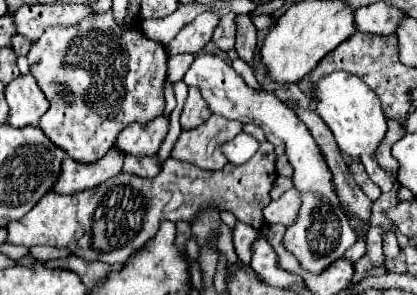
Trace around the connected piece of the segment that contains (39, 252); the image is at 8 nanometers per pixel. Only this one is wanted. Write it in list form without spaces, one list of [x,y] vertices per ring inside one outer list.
[[[37,245],[35,249],[29,249],[31,251],[31,257],[35,259],[59,259],[59,257],[65,257],[69,255],[69,249],[59,249],[59,247],[47,247],[47,245]]]

